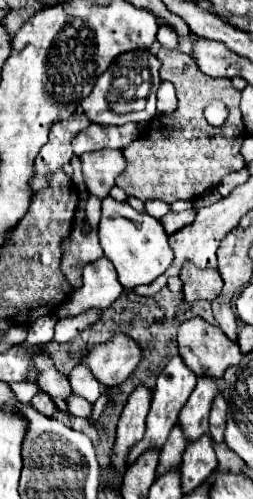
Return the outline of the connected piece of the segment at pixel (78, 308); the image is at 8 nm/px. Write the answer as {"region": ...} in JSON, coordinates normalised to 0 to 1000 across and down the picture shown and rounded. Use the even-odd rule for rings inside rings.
{"region":[[[395,515],[332,535],[316,583],[292,583],[261,603],[245,603],[221,615],[221,631],[253,639],[300,635],[364,615],[427,619],[482,587],[490,579],[466,571],[458,539],[419,515]]]}

